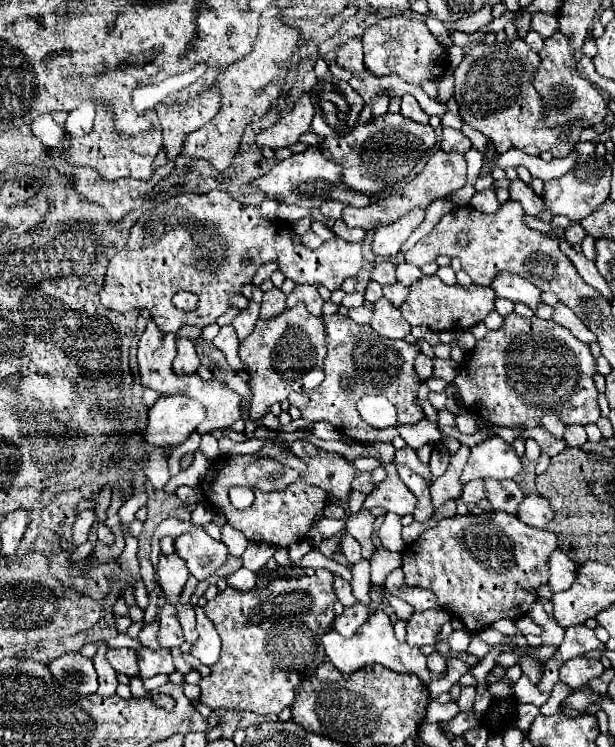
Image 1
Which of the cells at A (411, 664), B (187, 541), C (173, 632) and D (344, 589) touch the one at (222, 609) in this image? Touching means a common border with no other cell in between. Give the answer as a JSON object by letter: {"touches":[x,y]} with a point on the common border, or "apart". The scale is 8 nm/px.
{"A":{"touches":[322,643]},"B":"apart","C":"apart","D":{"touches":[334,589]}}

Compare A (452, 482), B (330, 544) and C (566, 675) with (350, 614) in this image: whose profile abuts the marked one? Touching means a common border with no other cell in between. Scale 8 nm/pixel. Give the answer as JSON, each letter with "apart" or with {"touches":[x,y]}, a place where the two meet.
{"A":"apart","B":"apart","C":"apart"}

